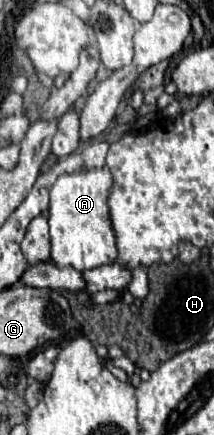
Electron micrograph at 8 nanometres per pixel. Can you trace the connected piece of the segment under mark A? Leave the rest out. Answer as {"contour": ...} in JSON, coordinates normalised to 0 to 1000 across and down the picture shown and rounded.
{"contour":[[[500,386],[397,391],[369,400],[294,400],[238,432],[238,469],[229,469],[229,524],[238,524],[238,598],[276,611],[341,611],[360,621],[425,621],[472,607],[519,607],[547,593],[547,556],[537,533],[519,529],[509,474],[500,455],[519,446],[519,395]]]}

